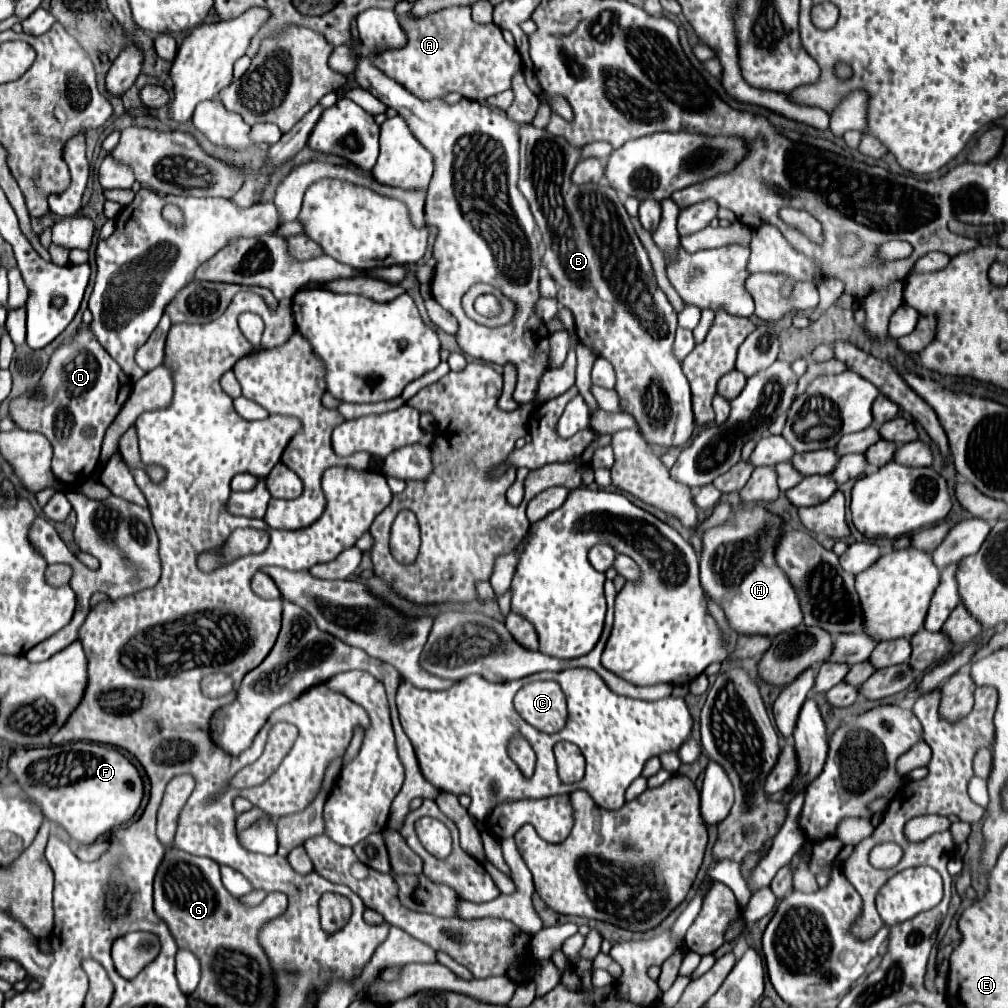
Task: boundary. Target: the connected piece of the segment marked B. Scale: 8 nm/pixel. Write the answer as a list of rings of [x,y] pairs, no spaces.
[[[532,124],[528,126],[520,126],[520,180],[518,180],[518,188],[520,192],[524,194],[524,198],[528,200],[530,204],[530,210],[536,218],[536,224],[542,232],[542,242],[546,246],[546,252],[544,252],[544,258],[542,258],[542,264],[548,268],[548,272],[552,274],[552,278],[556,280],[556,286],[558,286],[558,302],[572,310],[574,314],[574,320],[576,320],[576,334],[580,338],[582,344],[586,346],[592,346],[596,350],[598,356],[606,358],[614,370],[616,370],[616,392],[620,396],[620,404],[624,408],[624,412],[632,414],[640,426],[640,432],[644,436],[644,440],[648,444],[658,444],[658,446],[666,446],[666,448],[678,448],[678,446],[684,446],[690,436],[692,436],[692,430],[694,430],[694,416],[692,416],[692,404],[690,404],[690,386],[688,386],[688,380],[682,372],[682,364],[680,360],[674,356],[672,352],[672,344],[674,344],[674,332],[676,332],[676,312],[672,308],[672,304],[668,302],[666,294],[658,288],[656,284],[656,278],[654,278],[654,270],[652,270],[652,264],[648,260],[648,252],[644,250],[644,246],[640,244],[636,232],[634,232],[634,226],[630,222],[630,216],[624,208],[624,204],[620,202],[618,198],[618,192],[614,192],[614,188],[602,188],[600,184],[574,184],[570,180],[572,176],[572,170],[574,166],[582,160],[582,148],[576,148],[576,146],[570,146],[568,140],[564,140],[562,136],[554,136],[550,132],[544,132]]]

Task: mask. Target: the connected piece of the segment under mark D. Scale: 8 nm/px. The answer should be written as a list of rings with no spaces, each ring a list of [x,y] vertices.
[[[78,330],[72,342],[60,346],[40,380],[46,398],[34,400],[26,394],[10,404],[10,416],[22,430],[44,434],[52,448],[52,472],[64,484],[82,484],[98,468],[100,444],[106,428],[114,422],[132,392],[132,380],[118,368],[116,360],[94,340],[90,332]]]

